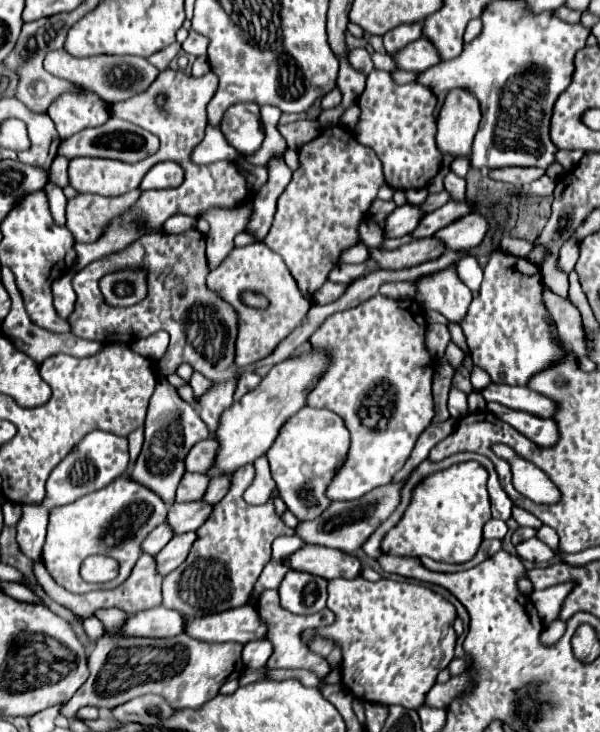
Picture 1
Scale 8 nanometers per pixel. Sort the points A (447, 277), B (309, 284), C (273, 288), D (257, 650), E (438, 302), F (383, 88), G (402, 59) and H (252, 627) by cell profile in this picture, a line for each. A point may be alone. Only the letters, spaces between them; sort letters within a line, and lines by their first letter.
A E
B
C
D
F
G
H

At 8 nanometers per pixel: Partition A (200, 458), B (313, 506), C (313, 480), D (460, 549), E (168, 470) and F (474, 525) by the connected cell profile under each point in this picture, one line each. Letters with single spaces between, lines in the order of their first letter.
A
B C
D F
E

